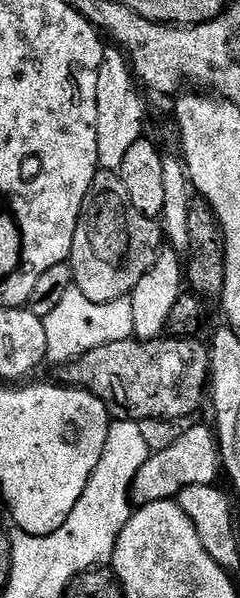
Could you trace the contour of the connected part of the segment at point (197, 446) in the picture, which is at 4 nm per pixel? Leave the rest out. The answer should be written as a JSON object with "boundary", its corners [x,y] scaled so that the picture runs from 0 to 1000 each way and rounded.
{"boundary":[[[792,709],[779,727],[763,727],[763,734],[746,734],[746,741],[729,741],[704,747],[696,754],[663,754],[625,763],[621,773],[588,784],[583,794],[571,798],[571,806],[554,811],[546,836],[558,846],[583,848],[625,844],[638,838],[717,838],[779,811],[879,811],[908,801],[904,796],[925,796],[929,779],[921,774],[921,753],[904,741],[904,731],[883,716],[871,717],[854,711]]]}

